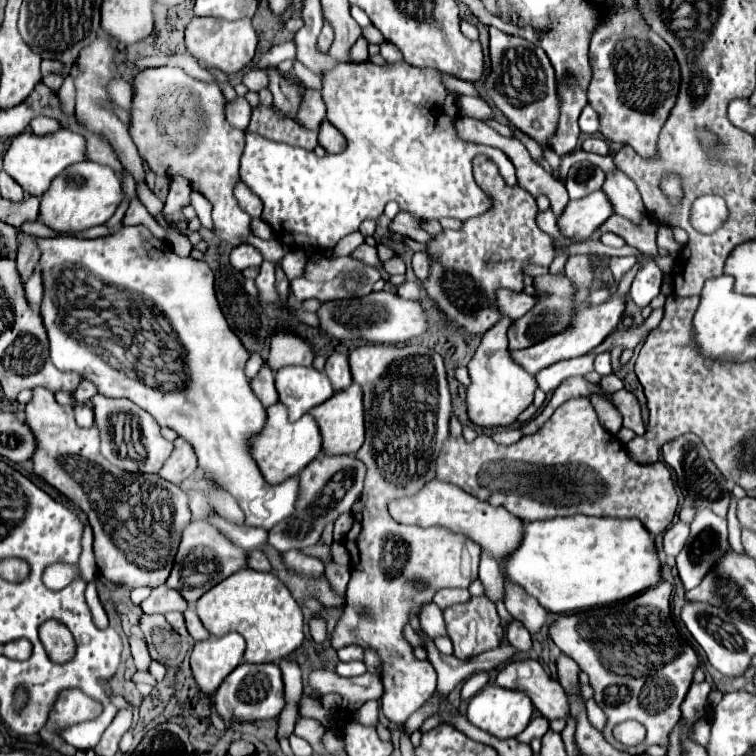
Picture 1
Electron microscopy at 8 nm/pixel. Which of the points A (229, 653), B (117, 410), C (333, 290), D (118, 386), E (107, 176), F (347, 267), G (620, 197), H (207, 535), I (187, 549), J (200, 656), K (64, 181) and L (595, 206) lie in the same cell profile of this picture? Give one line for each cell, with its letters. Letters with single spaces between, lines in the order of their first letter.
A J
B
C F
D
E K
G
H I
L

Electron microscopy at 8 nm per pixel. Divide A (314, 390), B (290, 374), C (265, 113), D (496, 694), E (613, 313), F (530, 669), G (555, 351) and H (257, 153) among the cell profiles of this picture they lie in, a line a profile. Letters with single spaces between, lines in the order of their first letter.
A B
C
D
E G
F
H

